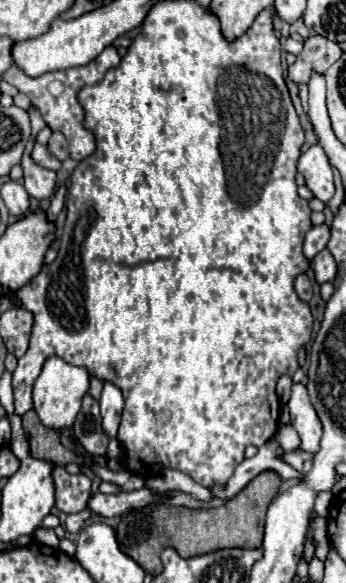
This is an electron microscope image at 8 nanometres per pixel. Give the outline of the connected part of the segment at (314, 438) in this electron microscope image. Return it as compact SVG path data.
M294 383L290 401L286 405L288 405L288 411L290 411L290 423L302 439L302 451L316 453L320 449L322 425L320 425L316 411L312 409L306 385Z

